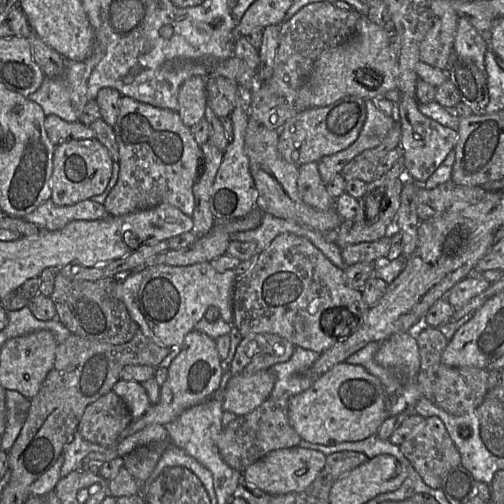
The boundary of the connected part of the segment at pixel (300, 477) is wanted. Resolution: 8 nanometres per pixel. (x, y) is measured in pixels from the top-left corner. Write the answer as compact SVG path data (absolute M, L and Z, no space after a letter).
M300 446L282 448L268 453L242 473L244 479L259 489L271 494L280 495L305 490L323 470L327 456L318 450Z

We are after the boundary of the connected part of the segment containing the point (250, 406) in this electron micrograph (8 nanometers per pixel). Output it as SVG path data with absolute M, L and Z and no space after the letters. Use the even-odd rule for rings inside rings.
M271 368L254 374L238 373L232 376L225 389L224 411L242 416L252 412L269 399L276 375Z

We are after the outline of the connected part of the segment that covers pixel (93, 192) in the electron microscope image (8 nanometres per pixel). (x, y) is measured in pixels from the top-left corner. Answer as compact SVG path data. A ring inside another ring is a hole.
M97 139L68 140L56 146L51 176L51 200L58 206L72 206L102 194L113 171L113 160L108 149Z

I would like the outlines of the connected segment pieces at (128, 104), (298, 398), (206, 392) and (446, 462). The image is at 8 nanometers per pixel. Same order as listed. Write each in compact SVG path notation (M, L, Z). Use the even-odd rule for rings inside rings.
M129 96L120 98L120 111L113 126L119 149L118 180L103 205L111 216L123 216L170 204L192 217L193 186L204 172L200 146L178 111L157 108Z
M343 362L317 377L306 391L292 396L288 400L288 417L301 439L331 446L363 440L377 433L389 415L379 378L362 366Z
M197 330L189 332L185 336L179 354L168 367L168 377L161 385L159 402L153 404L142 417L133 419L120 438L130 436L152 424L165 425L175 420L185 410L208 399L220 387L221 361L214 339Z
M437 416L425 418L425 421L413 431L410 438L399 447L423 481L433 489L442 488L442 482L446 475L462 463L460 453L445 424Z

